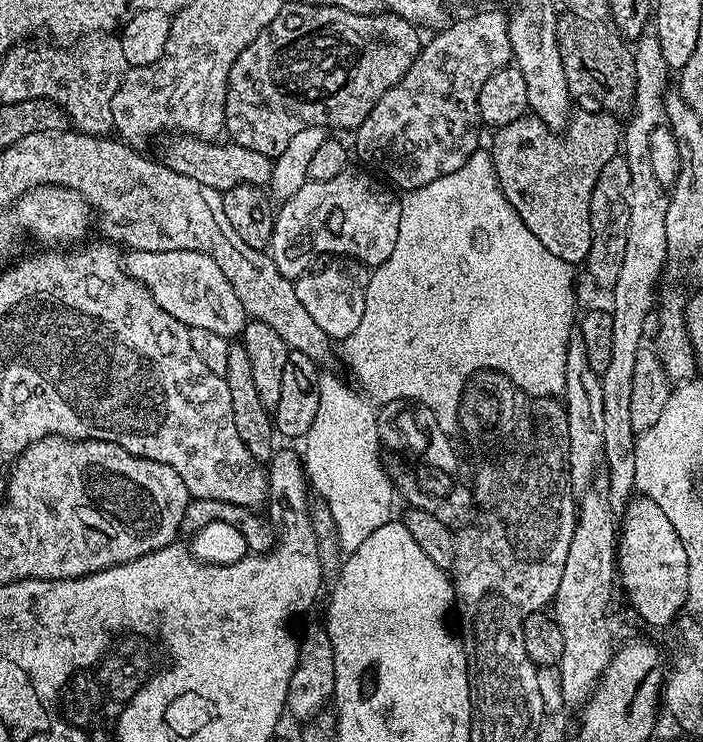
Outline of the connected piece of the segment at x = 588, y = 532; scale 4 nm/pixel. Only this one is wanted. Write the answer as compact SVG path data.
M600 474L592 481L591 488L579 493L570 554L566 554L562 582L558 582L556 597L550 605L550 615L558 622L558 630L562 630L562 658L558 667L562 676L562 698L568 706L583 705L592 696L612 660L614 643L612 628L608 625L608 607L612 604L612 587L615 589L618 584L618 526L612 519L608 478Z

